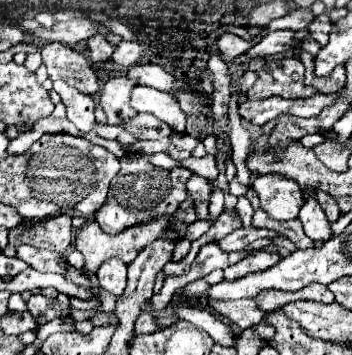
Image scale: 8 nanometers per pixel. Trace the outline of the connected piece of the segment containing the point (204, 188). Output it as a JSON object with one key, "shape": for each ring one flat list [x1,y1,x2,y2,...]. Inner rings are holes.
{"shape":[[193,174,191,180,187,182,187,194,193,198,193,208,197,208,195,214,199,220,209,218,209,192,211,192,211,186,207,178]]}

